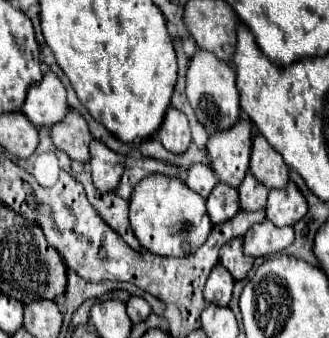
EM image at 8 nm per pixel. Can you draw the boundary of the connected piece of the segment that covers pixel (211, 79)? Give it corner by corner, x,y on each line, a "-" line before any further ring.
196,51
186,73
186,95
198,117
198,121
210,131
222,131
232,127
240,119
240,93
236,87
234,69
228,63
218,61
208,51

